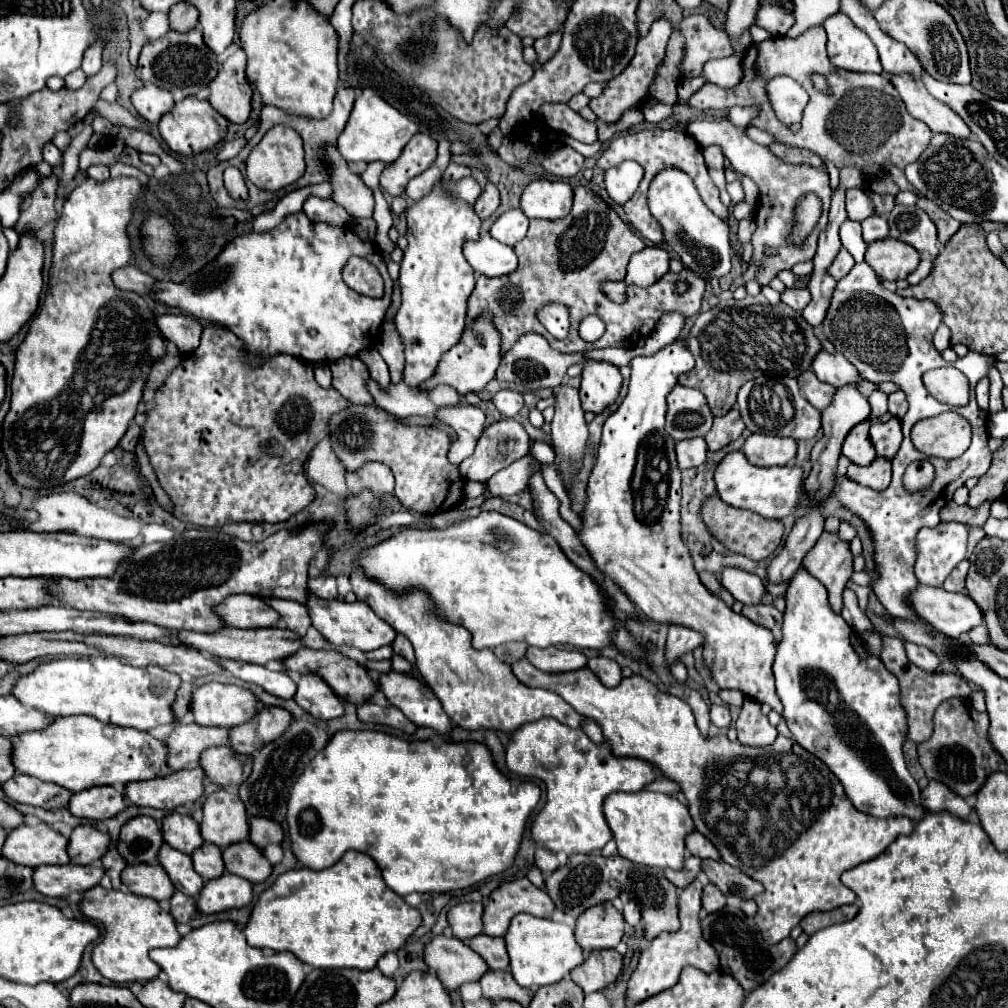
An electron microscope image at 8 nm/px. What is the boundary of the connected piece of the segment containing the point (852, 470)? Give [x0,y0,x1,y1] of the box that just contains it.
[848,458,892,490]

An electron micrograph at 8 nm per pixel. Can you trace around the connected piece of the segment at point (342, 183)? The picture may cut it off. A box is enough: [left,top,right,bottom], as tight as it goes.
[324,146,372,218]

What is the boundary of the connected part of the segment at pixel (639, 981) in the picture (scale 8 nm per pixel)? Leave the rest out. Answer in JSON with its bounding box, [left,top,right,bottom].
[628,880,718,1002]

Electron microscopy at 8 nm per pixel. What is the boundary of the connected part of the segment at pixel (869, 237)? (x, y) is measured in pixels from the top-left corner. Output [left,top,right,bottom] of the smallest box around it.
[862,216,888,244]

